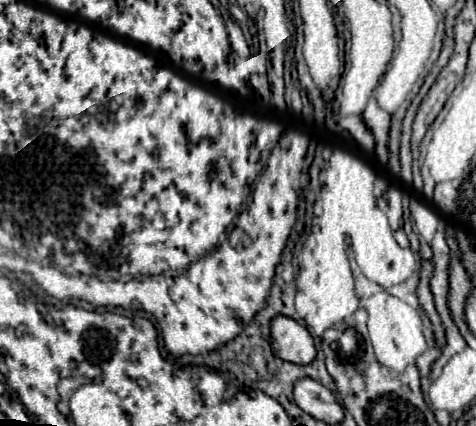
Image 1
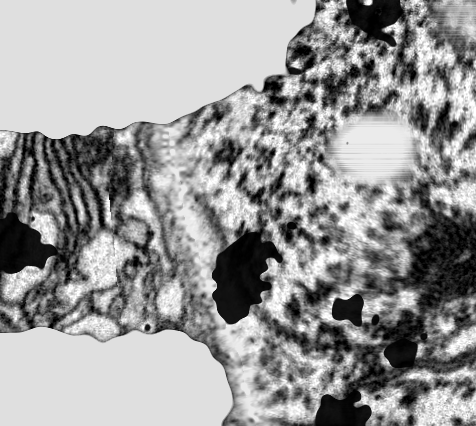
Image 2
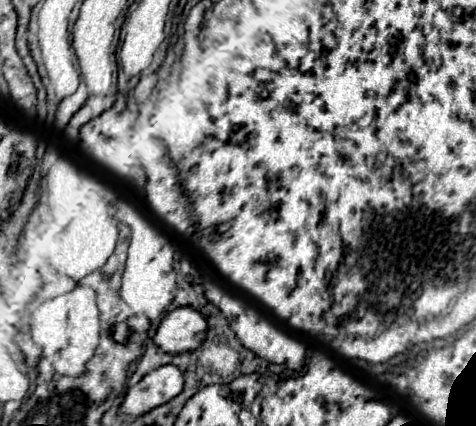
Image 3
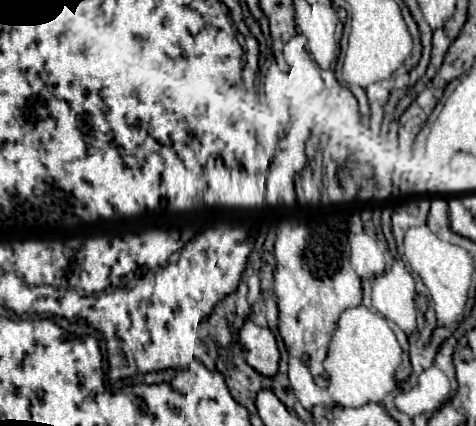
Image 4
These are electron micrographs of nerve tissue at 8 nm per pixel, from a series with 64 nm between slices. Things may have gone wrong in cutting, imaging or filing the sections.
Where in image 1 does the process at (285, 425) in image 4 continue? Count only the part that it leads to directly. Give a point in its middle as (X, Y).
(313, 399)

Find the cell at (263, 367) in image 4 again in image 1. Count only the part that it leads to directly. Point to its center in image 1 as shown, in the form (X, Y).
(292, 343)

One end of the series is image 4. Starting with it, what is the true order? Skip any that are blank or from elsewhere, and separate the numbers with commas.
4, 2, 3, 1

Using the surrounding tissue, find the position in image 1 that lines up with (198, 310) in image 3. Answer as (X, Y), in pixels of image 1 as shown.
(277, 323)

